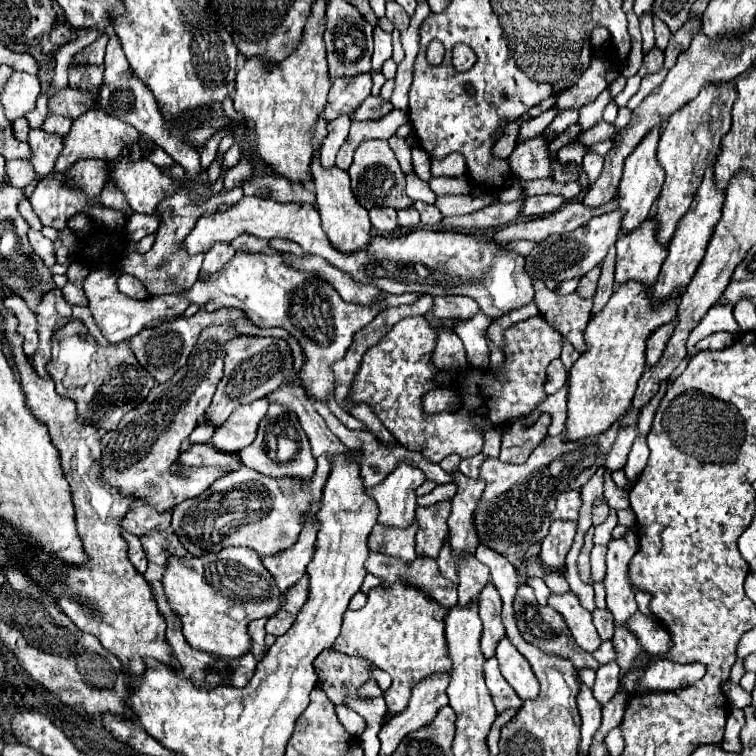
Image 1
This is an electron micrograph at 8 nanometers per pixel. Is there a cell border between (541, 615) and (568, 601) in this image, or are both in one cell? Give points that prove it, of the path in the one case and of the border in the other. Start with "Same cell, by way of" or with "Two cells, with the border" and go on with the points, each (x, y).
Two cells, with the border (546, 604), (563, 616), (575, 642), (584, 651), (593, 653)

